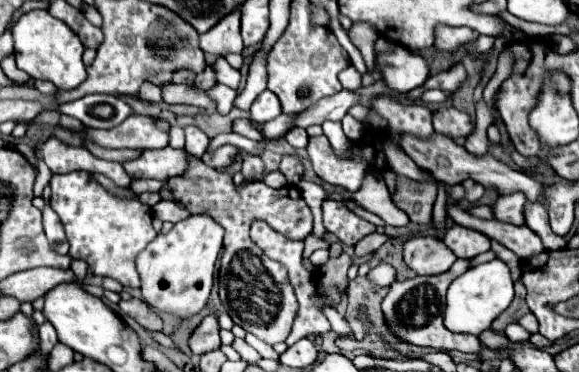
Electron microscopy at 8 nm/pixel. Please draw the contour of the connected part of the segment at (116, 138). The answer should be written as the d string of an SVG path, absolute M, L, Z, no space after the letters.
M130 116L130 120L124 120L122 126L110 128L110 130L90 130L88 136L106 148L136 148L136 150L148 150L148 148L166 148L168 146L168 132L160 130L156 126L156 120L150 116Z

